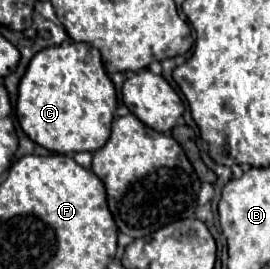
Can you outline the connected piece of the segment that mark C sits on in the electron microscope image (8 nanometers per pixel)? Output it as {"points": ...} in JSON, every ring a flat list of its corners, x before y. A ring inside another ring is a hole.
{"points":[[69,42,37,52,19,84,17,120,33,142,51,152,75,154,99,150,111,134,115,110,115,86,105,72,99,50,89,44]]}

